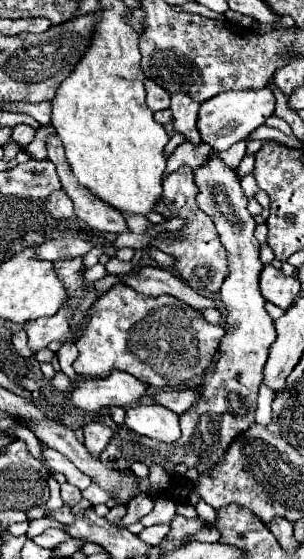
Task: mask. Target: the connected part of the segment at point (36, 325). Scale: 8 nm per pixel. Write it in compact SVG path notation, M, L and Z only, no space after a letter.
M69 301L59 309L59 313L51 317L41 317L29 321L23 329L29 335L29 347L37 353L39 349L47 347L51 341L65 341L69 337L69 321L73 317L73 309Z

